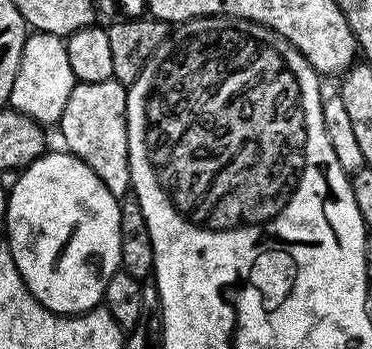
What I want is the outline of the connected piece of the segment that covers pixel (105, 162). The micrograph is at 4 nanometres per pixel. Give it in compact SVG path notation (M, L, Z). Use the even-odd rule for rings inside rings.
M113 77L103 82L78 82L69 95L59 122L59 129L65 141L64 148L85 161L116 198L121 199L128 194L131 174L128 157L127 87L124 84L117 82Z

